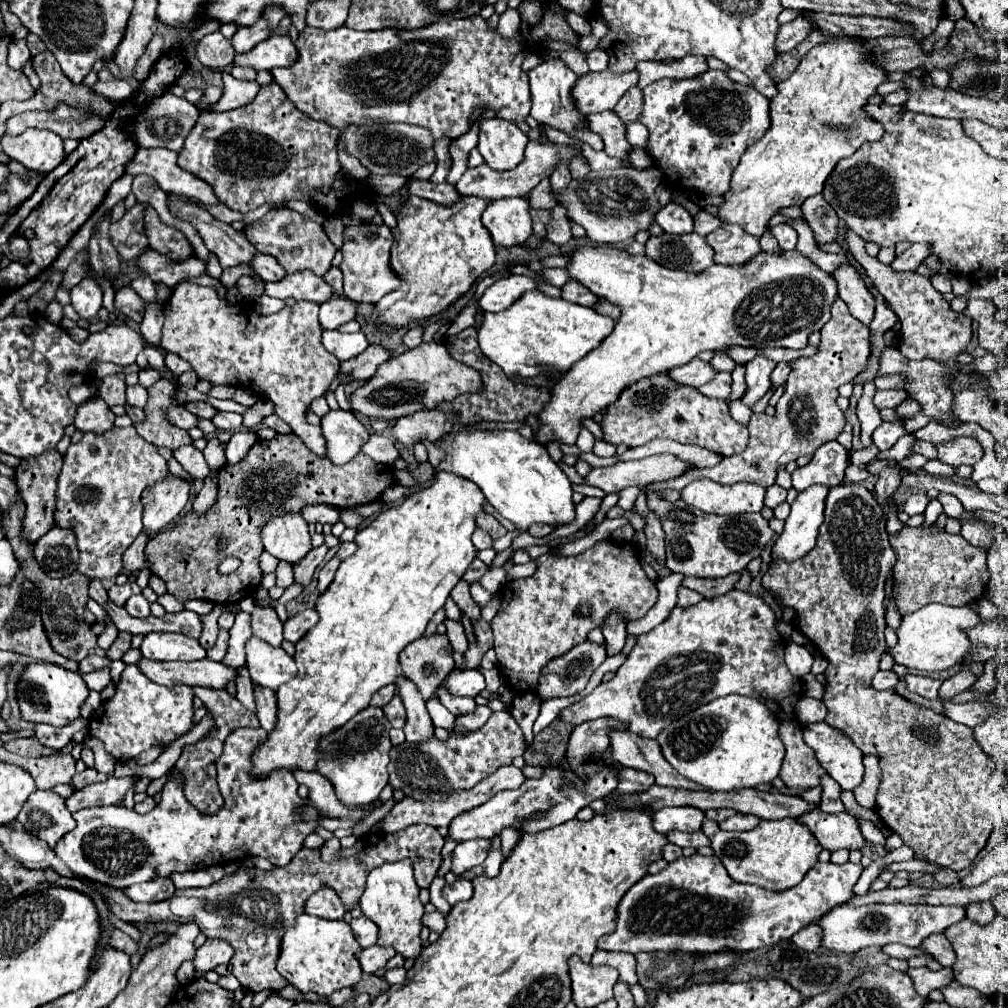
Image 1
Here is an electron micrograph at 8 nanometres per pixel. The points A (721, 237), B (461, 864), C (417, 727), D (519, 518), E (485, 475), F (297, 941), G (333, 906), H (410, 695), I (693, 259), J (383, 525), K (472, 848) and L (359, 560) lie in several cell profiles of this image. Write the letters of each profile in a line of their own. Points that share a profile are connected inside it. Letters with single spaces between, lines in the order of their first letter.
A
B K
C H
D E
F
G
I
J L

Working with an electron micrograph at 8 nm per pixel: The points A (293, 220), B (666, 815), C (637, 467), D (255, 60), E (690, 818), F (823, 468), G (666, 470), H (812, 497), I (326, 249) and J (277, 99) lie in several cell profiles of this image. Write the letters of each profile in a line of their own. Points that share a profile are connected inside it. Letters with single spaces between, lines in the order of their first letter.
A I
B E
C G
D
F
H
J

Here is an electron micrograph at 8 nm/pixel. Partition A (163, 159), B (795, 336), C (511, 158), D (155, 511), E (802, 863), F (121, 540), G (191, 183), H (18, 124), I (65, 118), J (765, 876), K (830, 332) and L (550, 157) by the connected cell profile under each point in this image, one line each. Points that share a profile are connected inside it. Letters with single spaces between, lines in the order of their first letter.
A G
B
C
D
E J
F
H I
K
L

